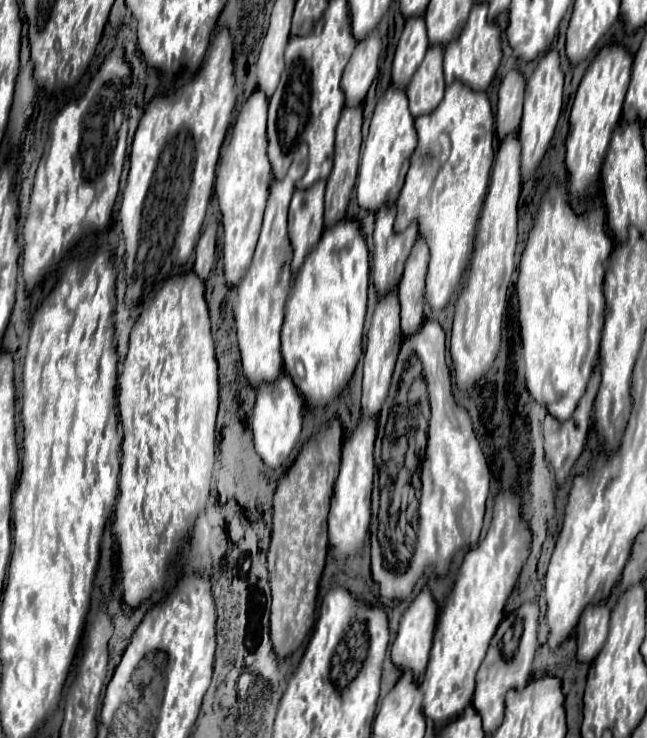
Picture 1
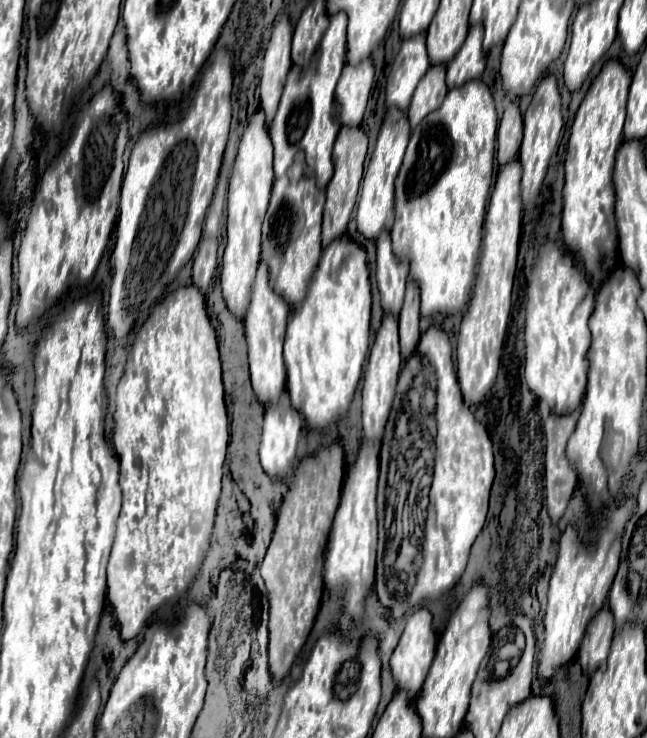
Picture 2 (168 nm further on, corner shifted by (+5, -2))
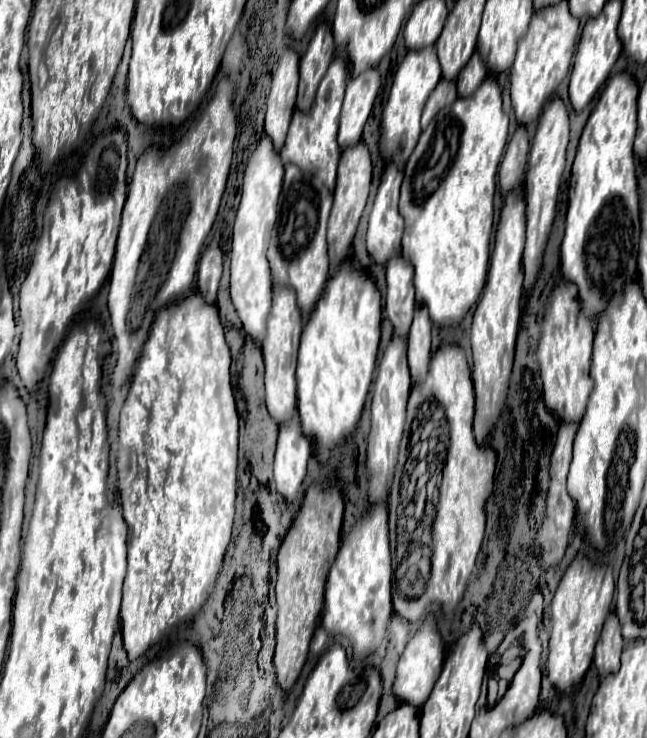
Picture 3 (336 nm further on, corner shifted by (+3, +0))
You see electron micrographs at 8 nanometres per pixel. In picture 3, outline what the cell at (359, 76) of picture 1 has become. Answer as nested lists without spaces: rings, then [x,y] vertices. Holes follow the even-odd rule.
[[[374,68],[366,70],[366,74],[348,82],[338,130],[338,144],[342,150],[356,146],[362,140],[362,130],[374,108],[378,90],[380,74]]]

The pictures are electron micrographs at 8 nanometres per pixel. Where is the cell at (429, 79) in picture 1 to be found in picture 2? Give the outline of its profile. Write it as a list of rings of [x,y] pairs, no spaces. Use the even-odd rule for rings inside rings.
[[[432,64],[432,68],[428,68],[426,76],[420,80],[420,84],[416,86],[416,92],[412,96],[412,104],[408,108],[408,122],[410,128],[416,128],[418,122],[428,116],[428,112],[434,112],[444,96],[446,96],[446,66],[444,64]]]

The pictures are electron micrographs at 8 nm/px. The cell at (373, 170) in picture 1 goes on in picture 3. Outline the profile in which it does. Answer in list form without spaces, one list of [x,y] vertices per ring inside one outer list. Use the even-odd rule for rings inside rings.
[[[394,162],[386,166],[368,222],[368,254],[376,264],[386,264],[402,248],[404,218],[398,212],[402,172]]]

